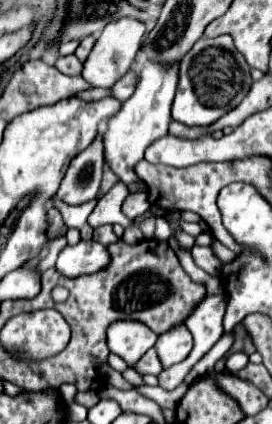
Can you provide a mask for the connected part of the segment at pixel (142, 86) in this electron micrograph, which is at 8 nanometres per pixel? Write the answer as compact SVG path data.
M150 64L140 72L140 82L134 90L134 94L122 104L120 112L108 120L106 132L102 134L104 144L104 160L110 166L110 170L120 176L124 184L136 184L140 182L134 166L144 158L144 150L156 142L158 138L168 134L168 122L170 122L170 104L174 100L178 82L178 64L176 68L160 68L160 64Z

